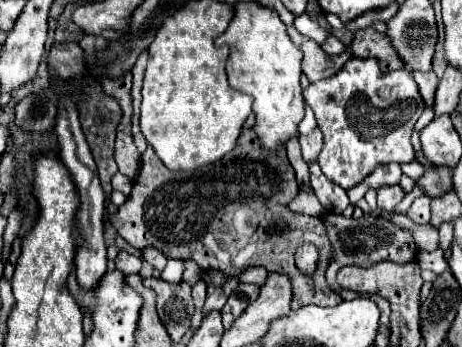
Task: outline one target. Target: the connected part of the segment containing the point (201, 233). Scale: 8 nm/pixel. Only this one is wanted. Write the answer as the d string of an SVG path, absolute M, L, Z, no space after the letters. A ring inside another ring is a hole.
M251 127L243 129L237 147L223 157L223 161L191 173L171 173L149 145L141 155L141 171L135 177L131 195L119 207L117 215L109 217L109 221L135 249L155 247L171 259L193 259L203 267L203 271L209 273L219 269L227 277L221 291L217 291L213 283L207 285L207 301L201 309L203 317L211 311L223 309L229 293L239 285L239 275L249 265L263 265L269 273L287 275L293 289L293 309L311 303L321 307L339 305L343 297L325 281L327 267L319 267L313 287L295 269L293 255L301 243L313 243L317 249L333 251L321 217L289 211L287 205L297 197L297 193L295 171L287 159L285 145L275 151L263 149ZM209 231L215 239L215 247L209 247Z

